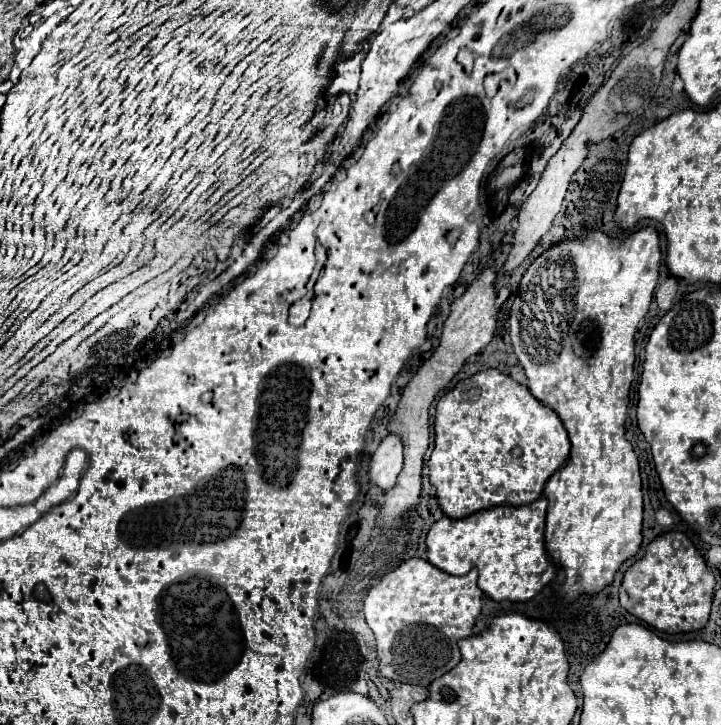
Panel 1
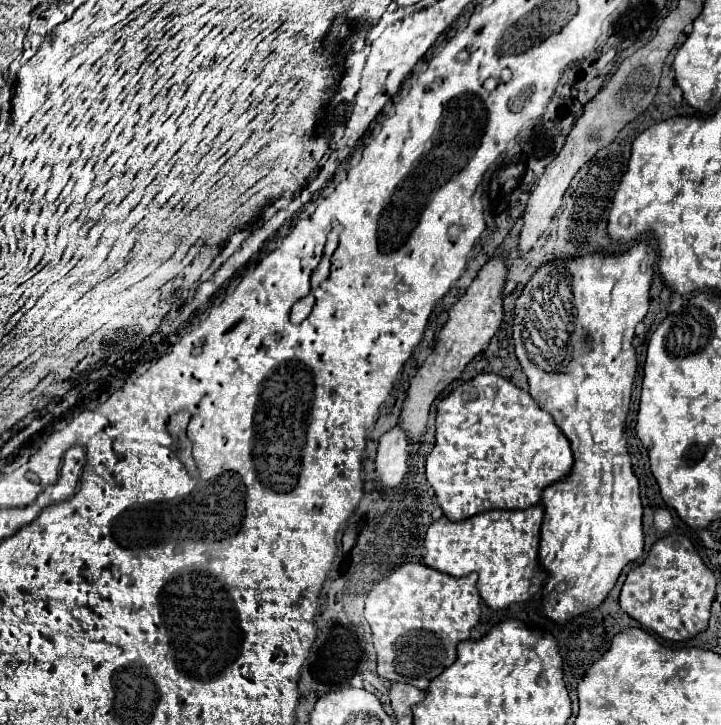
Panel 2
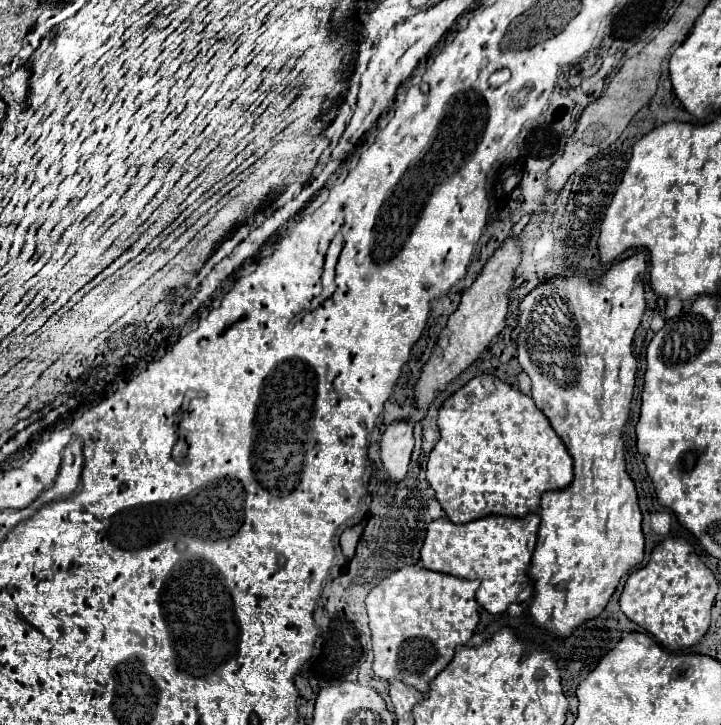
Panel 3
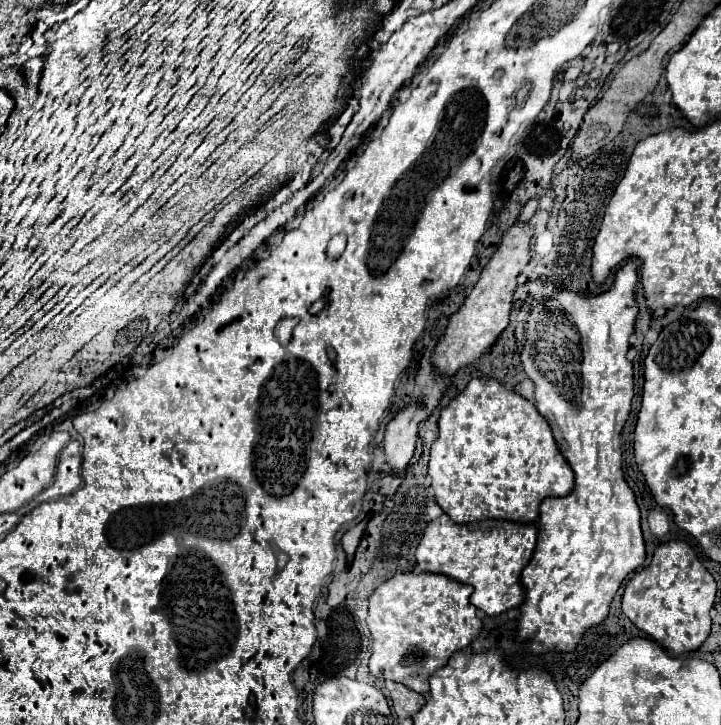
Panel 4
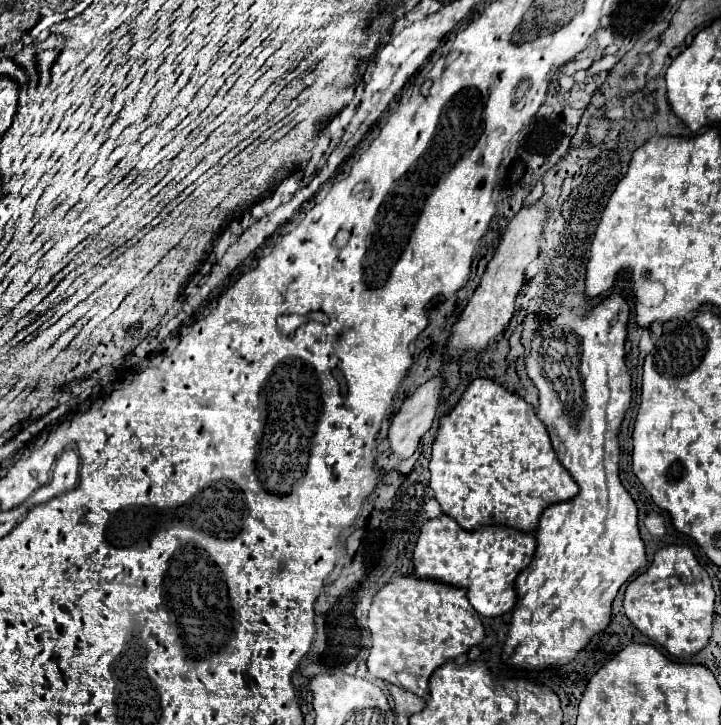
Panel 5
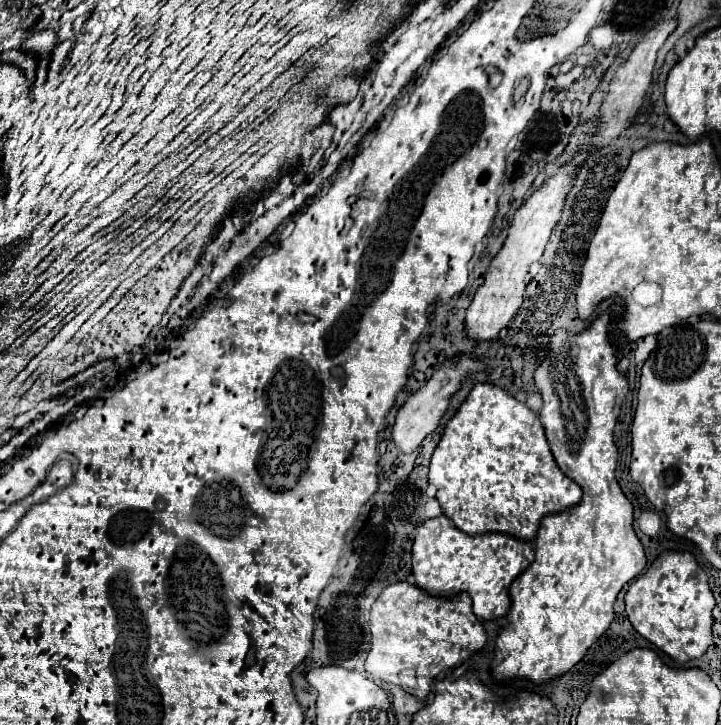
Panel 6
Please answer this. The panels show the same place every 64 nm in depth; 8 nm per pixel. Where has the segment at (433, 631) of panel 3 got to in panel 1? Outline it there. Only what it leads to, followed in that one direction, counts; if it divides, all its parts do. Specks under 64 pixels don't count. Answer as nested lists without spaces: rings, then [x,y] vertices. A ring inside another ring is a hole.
[[[418,556],[384,574],[364,600],[364,618],[376,636],[382,676],[430,686],[432,680],[452,670],[462,660],[458,640],[472,634],[482,608],[482,590],[476,582],[476,568],[464,576],[452,576]]]

